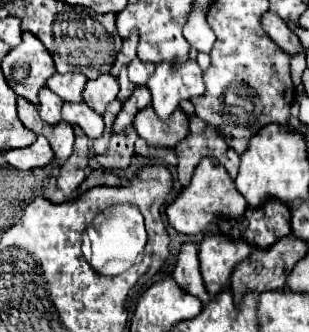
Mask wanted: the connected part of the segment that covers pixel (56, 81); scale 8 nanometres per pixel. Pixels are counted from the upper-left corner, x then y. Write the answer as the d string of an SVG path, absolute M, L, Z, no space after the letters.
M54 73L46 81L46 87L52 89L60 99L78 103L78 101L82 101L84 83L86 83L86 77L80 73Z

